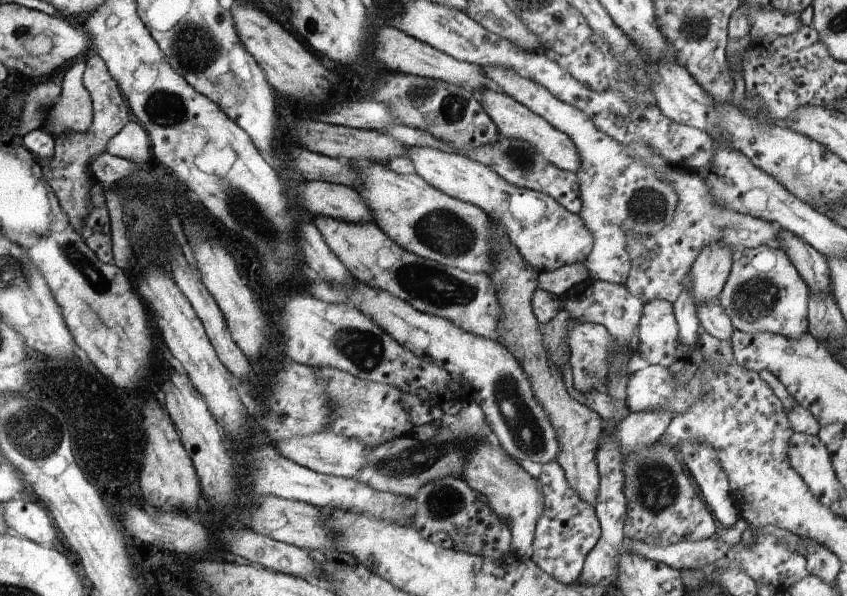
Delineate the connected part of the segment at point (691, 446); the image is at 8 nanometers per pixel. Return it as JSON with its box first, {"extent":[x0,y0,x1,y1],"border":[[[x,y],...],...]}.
{"extent":[679,442,740,527],"border":[[[686,442],[679,449],[680,457],[686,462],[687,470],[693,475],[694,482],[706,496],[706,502],[717,515],[723,527],[732,527],[740,520],[739,510],[735,507],[726,472],[718,464],[714,448],[708,444]]]}

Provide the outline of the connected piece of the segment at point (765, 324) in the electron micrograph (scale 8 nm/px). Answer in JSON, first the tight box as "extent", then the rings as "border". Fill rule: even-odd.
{"extent":[717,246,809,340],"border":[[[758,246],[752,250],[744,250],[735,259],[725,289],[721,291],[721,295],[717,299],[720,302],[718,306],[722,306],[724,314],[732,320],[733,329],[746,332],[746,334],[762,334],[764,332],[780,334],[790,340],[798,340],[802,334],[809,332],[808,296],[809,290],[788,256],[777,247]]]}

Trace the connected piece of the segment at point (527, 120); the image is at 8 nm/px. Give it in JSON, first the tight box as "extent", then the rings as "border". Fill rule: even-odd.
{"extent":[481,90,582,174],"border":[[[484,90],[481,95],[482,103],[485,103],[483,105],[485,110],[488,112],[490,119],[496,124],[497,130],[502,136],[518,138],[518,140],[524,140],[524,142],[532,144],[548,162],[561,170],[574,174],[580,172],[580,168],[582,168],[580,154],[574,147],[574,142],[564,132],[556,130],[542,116],[535,114],[532,110],[519,104],[514,98],[505,93],[500,94],[500,92],[494,92],[494,90]]]}

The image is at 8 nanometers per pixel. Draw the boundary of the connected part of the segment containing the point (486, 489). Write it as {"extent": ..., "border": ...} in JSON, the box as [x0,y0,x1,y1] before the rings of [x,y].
{"extent":[463,444,542,558],"border":[[[492,444],[478,446],[474,454],[470,454],[463,479],[470,487],[488,500],[488,506],[502,520],[510,522],[513,536],[513,552],[520,558],[529,555],[535,536],[536,524],[542,516],[542,493],[539,479],[526,472],[519,462],[502,450],[496,450]]]}

